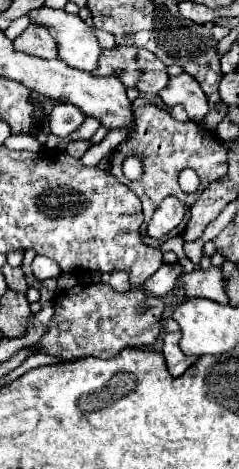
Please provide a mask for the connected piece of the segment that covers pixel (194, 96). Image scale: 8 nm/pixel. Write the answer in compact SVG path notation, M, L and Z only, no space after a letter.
M188 73L170 77L168 85L162 89L162 93L158 93L162 97L162 101L172 107L172 105L184 105L186 113L192 121L202 121L208 113L208 101L206 95L202 93L198 81L194 81L194 77L190 77Z

